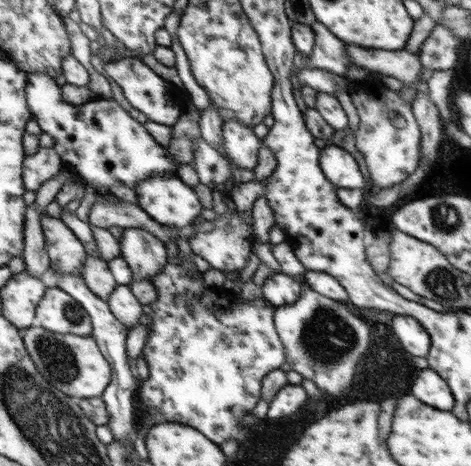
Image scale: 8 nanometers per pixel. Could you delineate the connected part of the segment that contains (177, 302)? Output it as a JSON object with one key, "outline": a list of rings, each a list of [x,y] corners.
{"outline":[[[177,255],[168,257],[164,269],[150,279],[154,292],[158,293],[158,299],[150,304],[153,314],[148,317],[152,324],[147,327],[152,331],[142,352],[150,376],[139,382],[137,394],[144,405],[160,411],[168,422],[192,426],[216,444],[226,441],[241,444],[250,429],[242,427],[240,420],[258,404],[264,376],[286,366],[284,345],[274,325],[276,308],[262,298],[241,301],[240,294],[234,294],[228,287],[207,286],[203,274],[199,275],[201,281],[190,276]]]}

